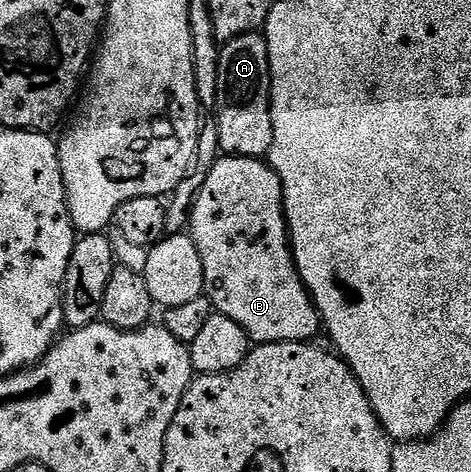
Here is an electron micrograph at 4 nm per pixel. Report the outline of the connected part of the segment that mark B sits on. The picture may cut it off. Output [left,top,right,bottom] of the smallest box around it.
[190,156,322,344]

